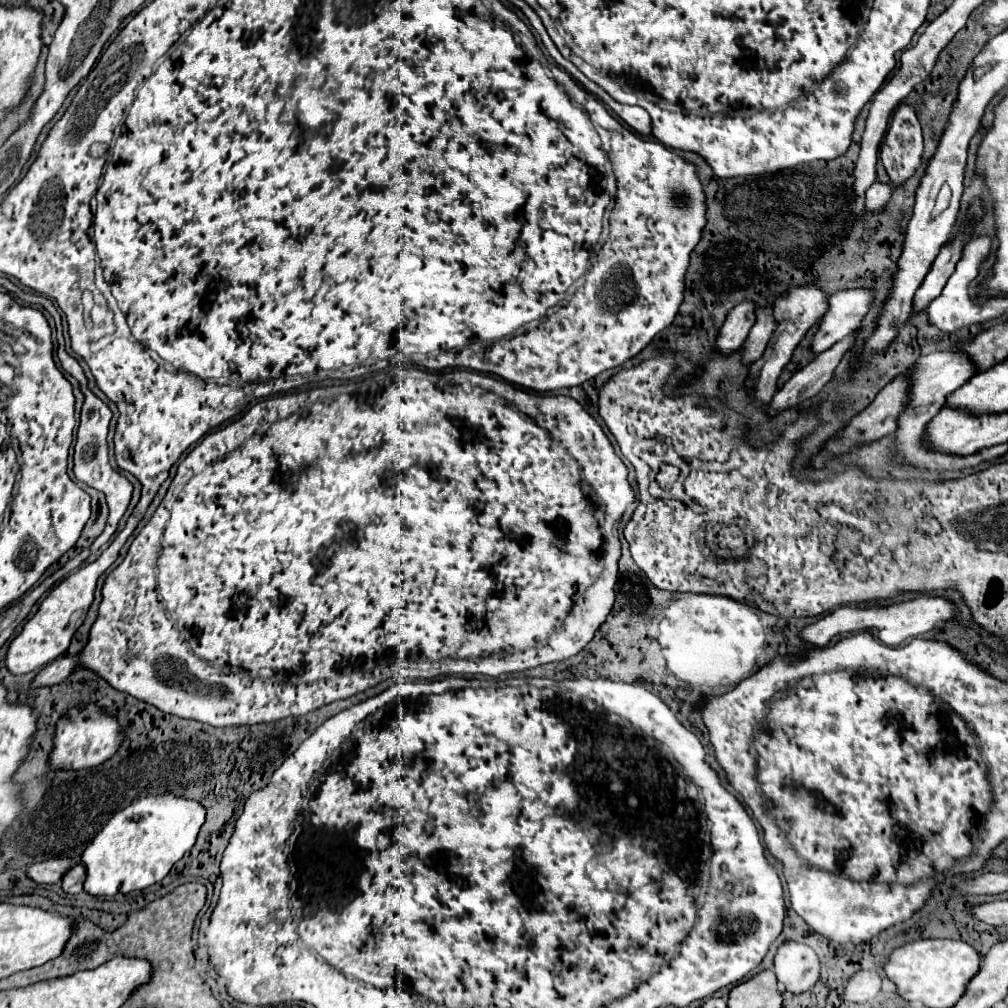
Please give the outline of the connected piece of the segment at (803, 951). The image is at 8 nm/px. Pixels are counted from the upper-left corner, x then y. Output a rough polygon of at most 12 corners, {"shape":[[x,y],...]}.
{"shape":[[807,944],[777,948],[773,972],[783,990],[801,994],[819,980]]}

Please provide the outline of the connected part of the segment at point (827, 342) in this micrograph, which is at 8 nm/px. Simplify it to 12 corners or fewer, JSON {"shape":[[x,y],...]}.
{"shape":[[871,290],[829,296],[811,352],[853,334],[869,310]]}

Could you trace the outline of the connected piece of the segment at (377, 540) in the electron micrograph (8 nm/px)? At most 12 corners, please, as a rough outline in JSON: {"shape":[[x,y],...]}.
{"shape":[[387,368],[179,464],[75,664],[217,728],[581,652],[569,396]]}

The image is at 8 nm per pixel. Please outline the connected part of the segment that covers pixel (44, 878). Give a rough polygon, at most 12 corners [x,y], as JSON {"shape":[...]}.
{"shape":[[45,860],[25,872],[35,884],[57,884],[79,860]]}

